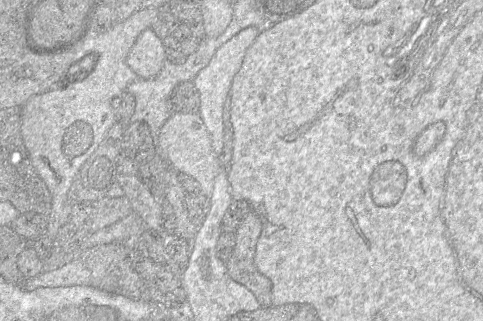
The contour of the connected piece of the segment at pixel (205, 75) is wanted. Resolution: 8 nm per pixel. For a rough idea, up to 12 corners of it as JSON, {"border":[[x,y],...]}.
{"border":[[253,26],[216,50],[193,83],[198,113],[219,156],[224,145],[224,102],[246,51]]}

